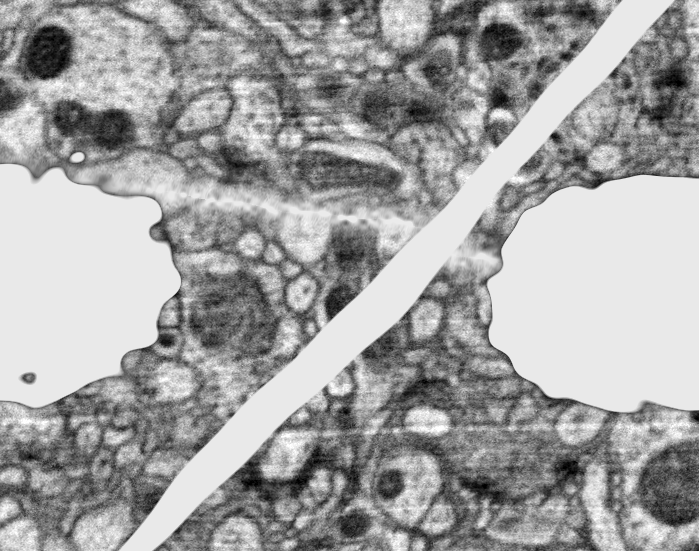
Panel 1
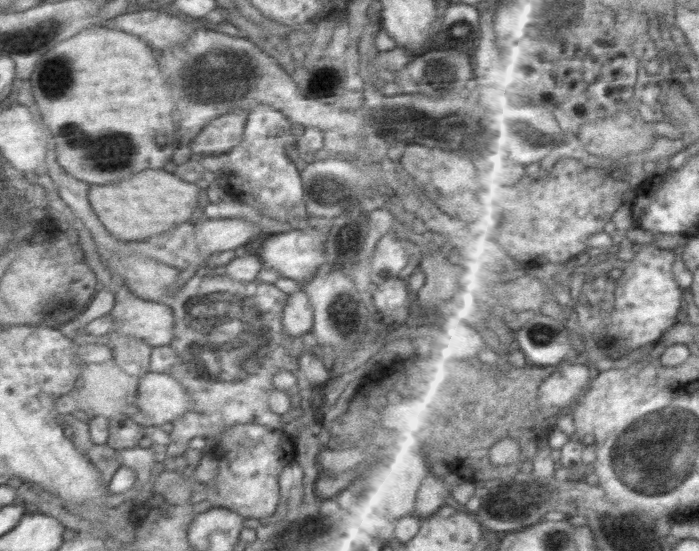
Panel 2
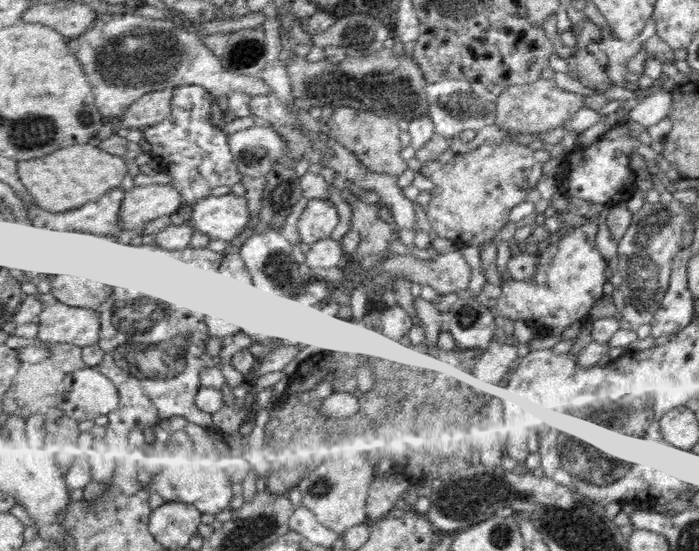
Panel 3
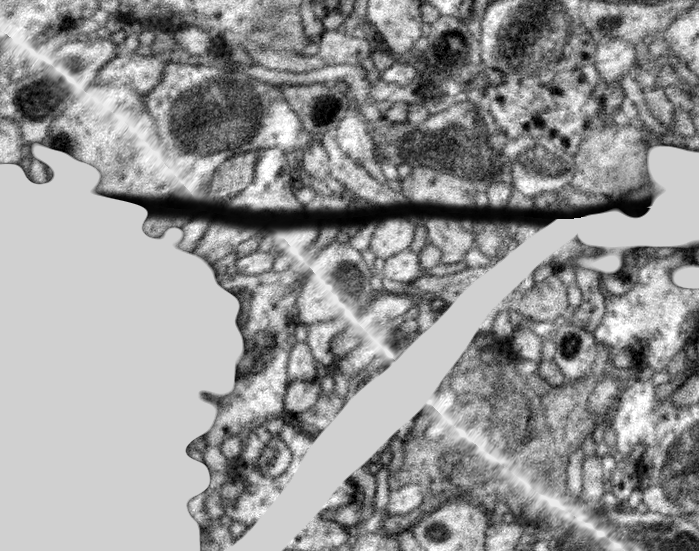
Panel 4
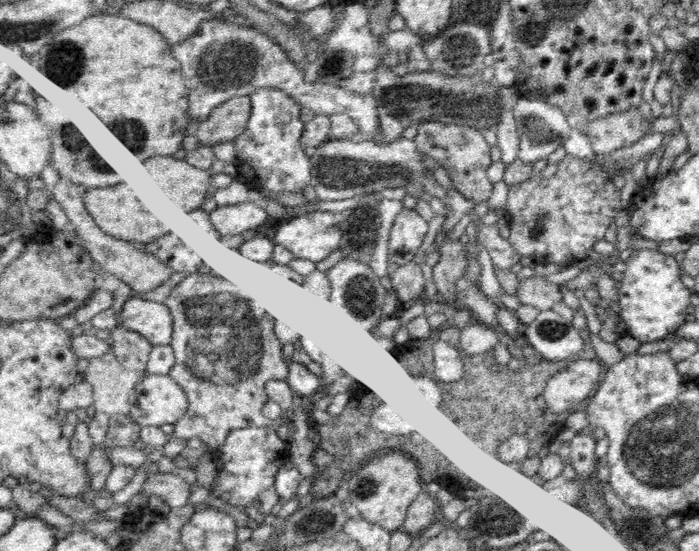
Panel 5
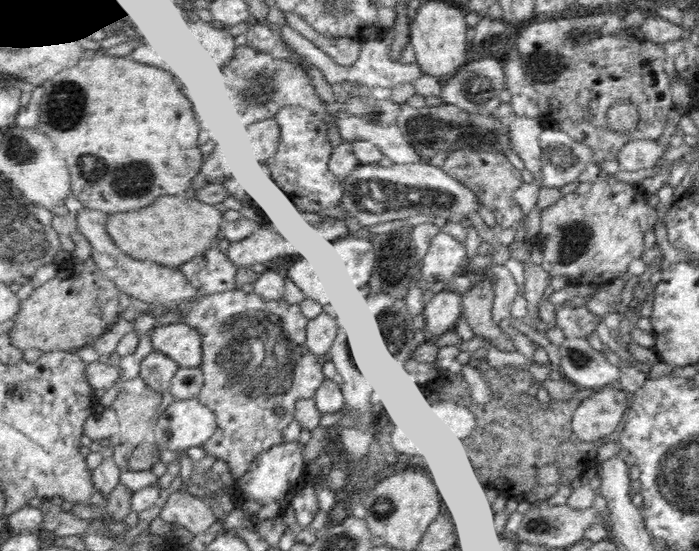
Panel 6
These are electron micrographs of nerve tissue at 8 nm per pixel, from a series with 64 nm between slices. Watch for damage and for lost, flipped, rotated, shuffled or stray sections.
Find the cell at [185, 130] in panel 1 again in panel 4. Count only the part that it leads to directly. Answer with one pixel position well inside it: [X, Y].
[235, 177]

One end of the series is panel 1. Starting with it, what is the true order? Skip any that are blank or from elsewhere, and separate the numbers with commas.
1, 6, 5, 2, 3, 4

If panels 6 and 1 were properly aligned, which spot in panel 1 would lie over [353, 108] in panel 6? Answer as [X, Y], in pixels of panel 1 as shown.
[310, 81]

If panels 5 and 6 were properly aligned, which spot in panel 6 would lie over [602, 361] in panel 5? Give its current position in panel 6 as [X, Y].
[627, 389]

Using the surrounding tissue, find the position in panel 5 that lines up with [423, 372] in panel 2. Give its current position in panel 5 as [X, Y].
[433, 350]

